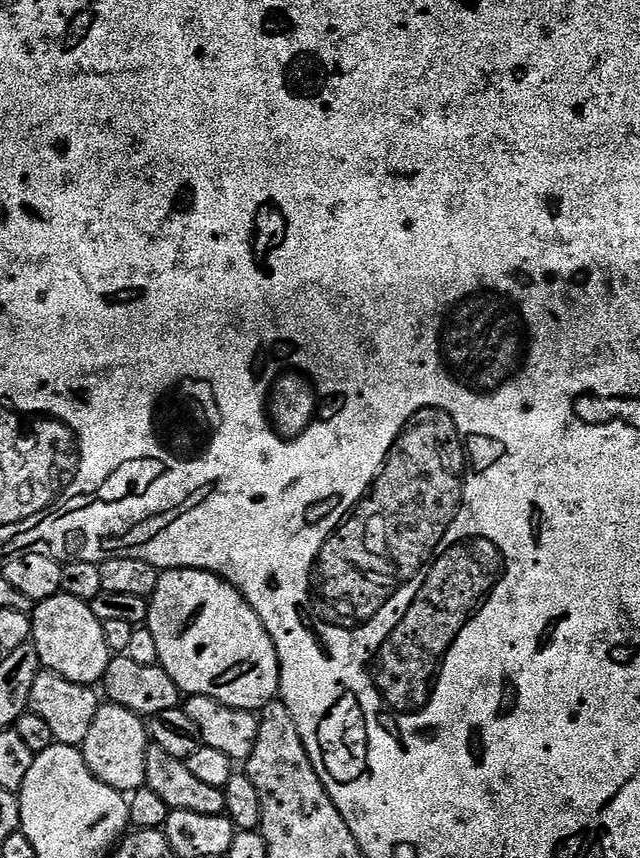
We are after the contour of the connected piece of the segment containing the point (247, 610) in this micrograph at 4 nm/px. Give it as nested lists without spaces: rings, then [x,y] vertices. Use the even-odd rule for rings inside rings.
[[[169,568],[161,571],[158,586],[152,591],[148,600],[148,623],[146,626],[153,634],[156,646],[158,646],[159,667],[163,668],[166,674],[170,674],[170,678],[174,678],[174,682],[180,687],[181,693],[188,696],[209,696],[231,708],[255,713],[259,713],[267,704],[273,703],[279,697],[280,662],[274,642],[270,638],[266,626],[262,626],[256,611],[246,602],[244,595],[234,585],[225,582],[221,576],[216,576],[212,572],[202,572],[198,568]]]

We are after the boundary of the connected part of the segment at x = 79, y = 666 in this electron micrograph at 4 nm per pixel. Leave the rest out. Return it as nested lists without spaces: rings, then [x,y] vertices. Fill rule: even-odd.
[[[51,596],[35,605],[31,643],[40,651],[41,665],[70,682],[96,686],[103,681],[113,653],[106,646],[106,634],[100,619],[92,613],[91,603],[73,596]]]

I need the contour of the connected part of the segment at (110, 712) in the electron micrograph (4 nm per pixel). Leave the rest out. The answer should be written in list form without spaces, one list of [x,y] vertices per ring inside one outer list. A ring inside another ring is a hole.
[[[104,702],[98,714],[94,714],[94,723],[90,726],[90,734],[86,734],[82,751],[86,766],[90,766],[99,780],[114,790],[131,794],[145,787],[149,747],[150,737],[145,717],[117,704]]]

